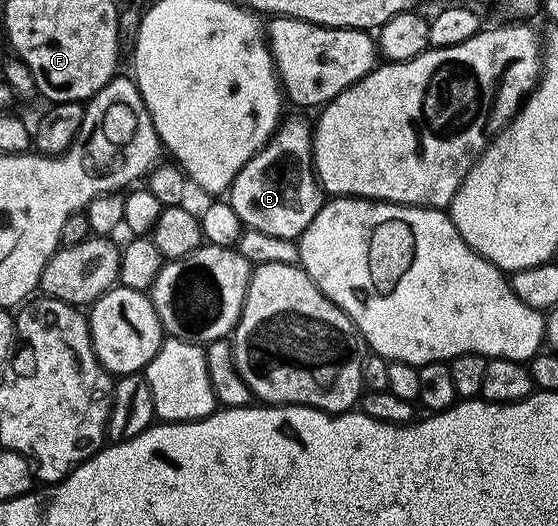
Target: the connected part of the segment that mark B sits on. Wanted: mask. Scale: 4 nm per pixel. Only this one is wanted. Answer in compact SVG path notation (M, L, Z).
M300 118L287 120L233 178L228 201L243 227L296 240L319 214L326 196L314 171L311 125Z

